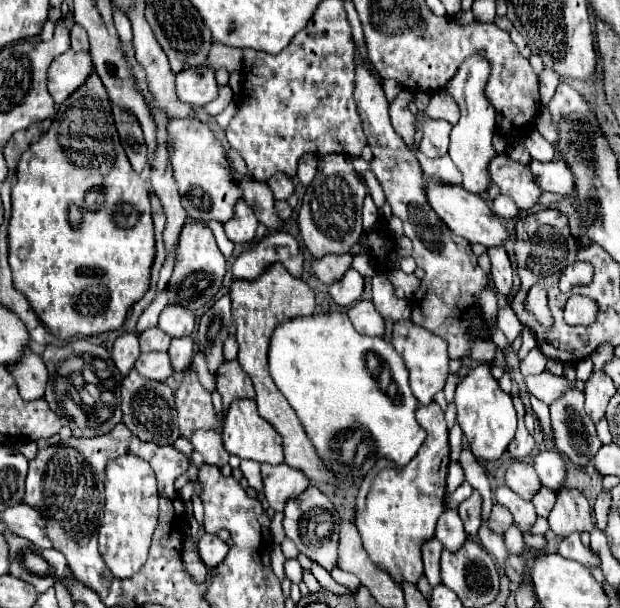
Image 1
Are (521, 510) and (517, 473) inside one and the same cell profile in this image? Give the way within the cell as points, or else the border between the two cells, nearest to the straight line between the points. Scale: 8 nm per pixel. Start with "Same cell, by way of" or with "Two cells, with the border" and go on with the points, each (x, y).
Two cells, with the border (502, 484), (508, 486), (508, 488), (510, 488), (510, 490), (514, 491), (516, 494), (518, 494), (520, 498), (531, 501)

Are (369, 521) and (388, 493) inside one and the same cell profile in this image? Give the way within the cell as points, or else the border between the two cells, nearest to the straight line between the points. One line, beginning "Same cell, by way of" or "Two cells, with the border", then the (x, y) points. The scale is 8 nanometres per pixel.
Same cell, by way of (380, 507)

